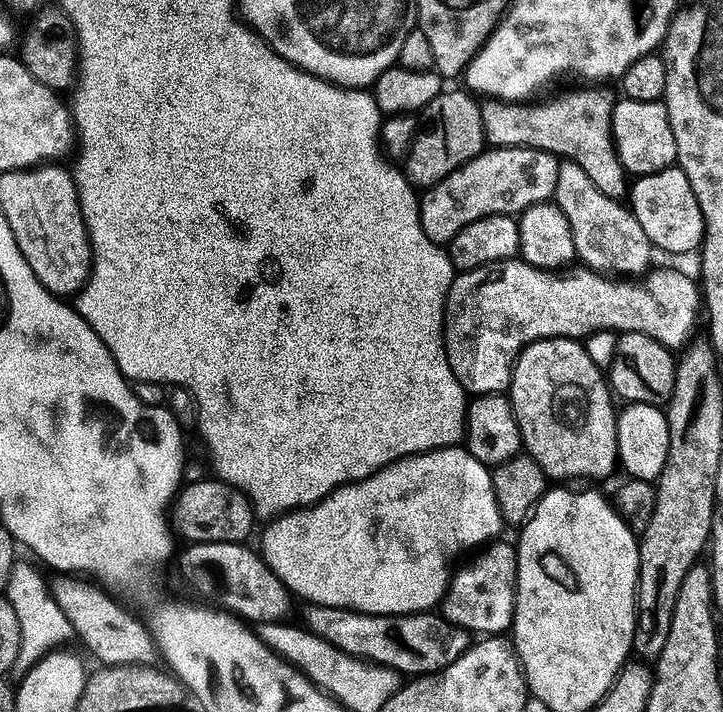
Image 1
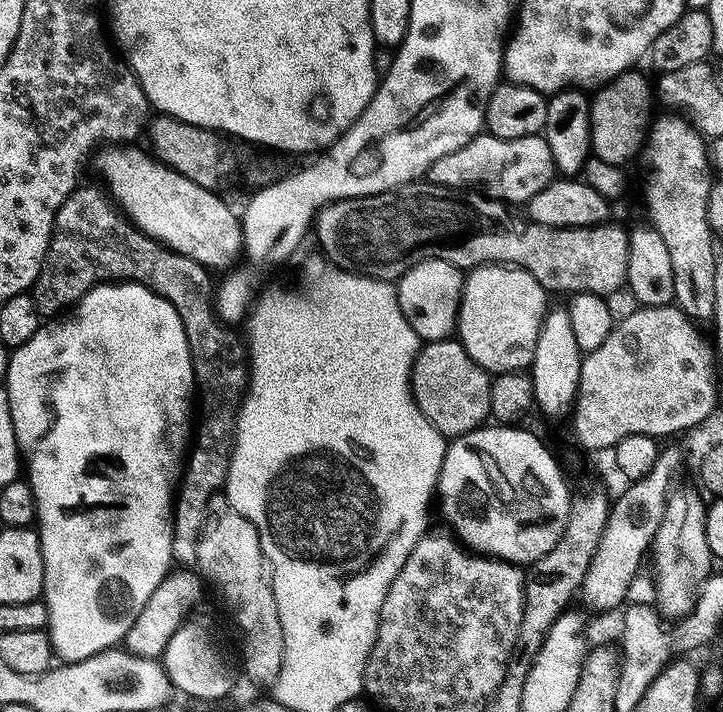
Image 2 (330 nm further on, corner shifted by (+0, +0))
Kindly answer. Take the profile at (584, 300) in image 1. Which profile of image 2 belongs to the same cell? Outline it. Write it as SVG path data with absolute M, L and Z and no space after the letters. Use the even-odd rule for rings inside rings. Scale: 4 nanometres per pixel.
M441 260L422 262L400 277L398 291L402 314L406 314L410 326L414 326L414 334L418 334L424 344L451 340L457 335L465 279L461 269Z

